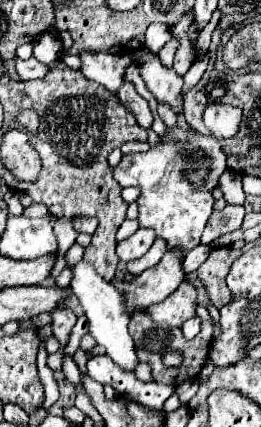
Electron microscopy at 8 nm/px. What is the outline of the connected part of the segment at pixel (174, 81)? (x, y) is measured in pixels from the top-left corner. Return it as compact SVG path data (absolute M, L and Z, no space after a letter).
M142 48L136 52L138 56L148 56L146 64L138 64L142 78L146 82L146 88L154 94L154 98L162 104L168 104L174 114L182 114L182 84L184 80L172 70L160 64L156 54L150 54L150 50Z

